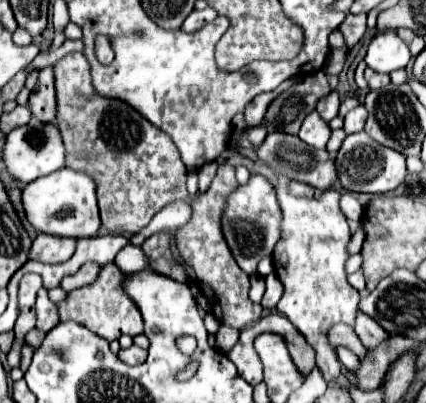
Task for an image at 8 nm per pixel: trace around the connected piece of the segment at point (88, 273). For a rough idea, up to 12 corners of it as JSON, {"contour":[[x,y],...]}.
{"contour":[[92,261],[82,265],[78,273],[64,277],[60,287],[64,291],[94,283],[102,265]]}

